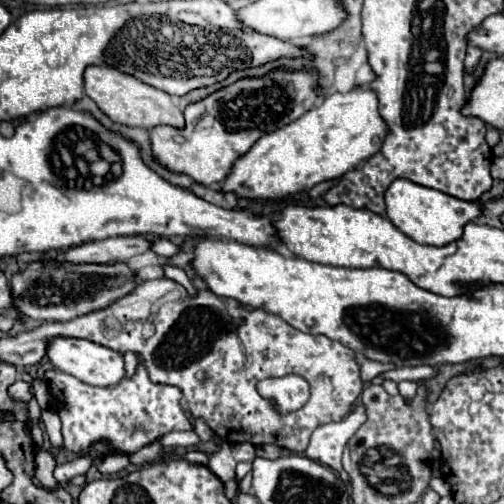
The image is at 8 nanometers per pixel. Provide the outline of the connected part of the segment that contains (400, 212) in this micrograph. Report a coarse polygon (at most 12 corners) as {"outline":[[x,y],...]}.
{"outline":[[395,179],[385,215],[421,245],[459,241],[479,203]]}

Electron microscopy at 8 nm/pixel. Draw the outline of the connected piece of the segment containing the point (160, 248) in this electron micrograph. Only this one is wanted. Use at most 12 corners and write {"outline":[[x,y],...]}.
{"outline":[[169,239],[153,241],[151,251],[171,259],[179,249]]}

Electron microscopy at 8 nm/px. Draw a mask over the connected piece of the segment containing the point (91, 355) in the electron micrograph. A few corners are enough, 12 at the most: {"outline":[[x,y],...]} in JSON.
{"outline":[[55,337],[55,369],[89,385],[125,377],[121,353],[85,339]]}

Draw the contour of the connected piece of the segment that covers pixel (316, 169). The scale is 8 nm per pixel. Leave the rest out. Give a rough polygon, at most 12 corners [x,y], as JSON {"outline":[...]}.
{"outline":[[369,87],[263,135],[219,191],[283,199],[377,153]]}

